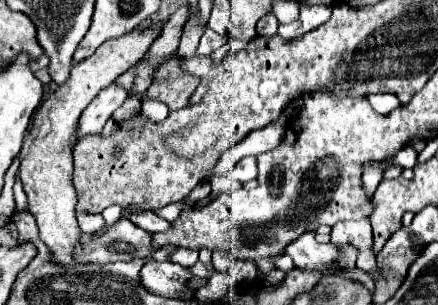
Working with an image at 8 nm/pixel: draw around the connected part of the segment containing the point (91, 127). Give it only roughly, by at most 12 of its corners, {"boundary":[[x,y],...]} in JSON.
{"boundary":[[114,82],[80,116],[78,138],[100,134],[128,92]]}

